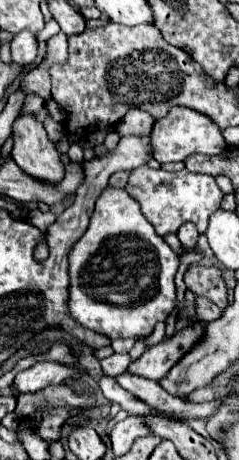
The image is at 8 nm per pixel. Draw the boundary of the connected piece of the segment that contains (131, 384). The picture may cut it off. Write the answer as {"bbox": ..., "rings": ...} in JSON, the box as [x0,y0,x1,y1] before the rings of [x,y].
{"bbox":[115,371,219,419],"rings":[[[127,371],[117,375],[115,379],[123,389],[133,393],[137,399],[145,401],[147,405],[151,405],[159,411],[165,411],[167,415],[175,415],[175,417],[183,417],[183,419],[193,419],[193,417],[199,419],[199,417],[209,417],[209,413],[213,413],[215,405],[219,405],[217,399],[207,401],[207,403],[189,403],[181,397],[175,397],[175,395],[163,391],[159,381],[137,377]]]}

